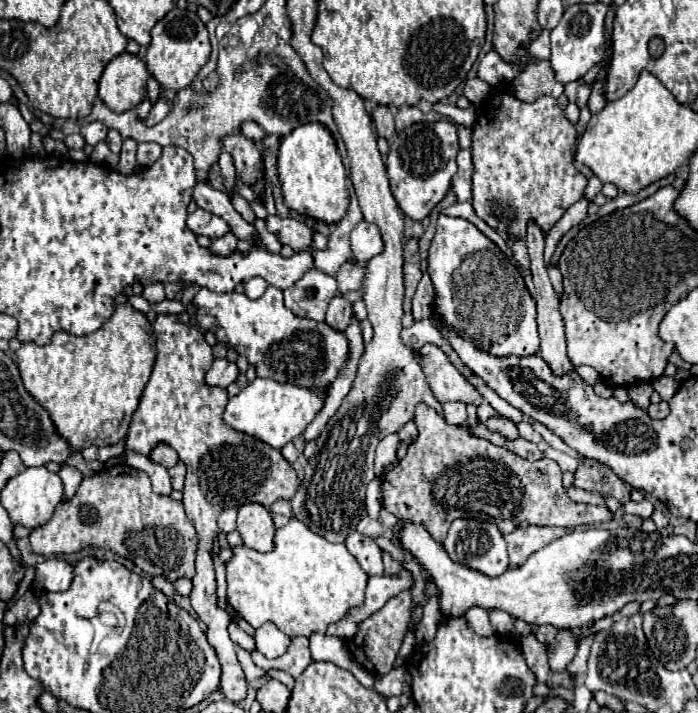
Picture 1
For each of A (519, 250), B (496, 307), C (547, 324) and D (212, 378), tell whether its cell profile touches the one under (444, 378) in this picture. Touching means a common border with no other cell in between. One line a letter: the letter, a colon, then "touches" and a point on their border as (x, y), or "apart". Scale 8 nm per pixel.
A: apart
B: apart
C: apart
D: apart

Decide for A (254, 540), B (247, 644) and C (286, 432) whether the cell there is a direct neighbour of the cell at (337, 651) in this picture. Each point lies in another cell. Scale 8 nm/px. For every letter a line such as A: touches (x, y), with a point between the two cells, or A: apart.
A: apart
B: apart
C: apart

